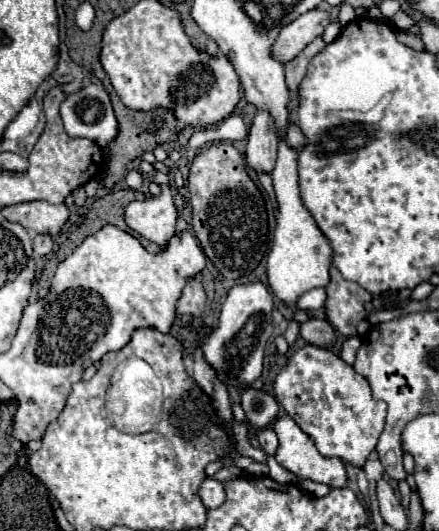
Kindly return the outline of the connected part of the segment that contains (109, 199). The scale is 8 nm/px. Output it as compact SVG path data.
M120 189L120 191L110 191L100 199L94 199L92 205L88 207L86 213L86 221L84 225L80 225L68 239L66 243L60 245L60 249L54 253L56 259L64 259L66 255L70 255L90 233L96 233L98 229L102 229L106 223L116 225L120 229L126 229L124 225L124 207L128 201L132 199L142 199L140 193L130 191L130 189Z

